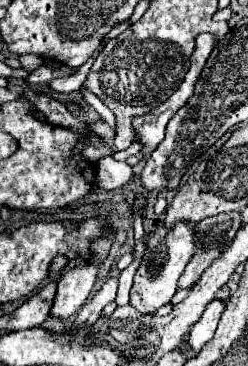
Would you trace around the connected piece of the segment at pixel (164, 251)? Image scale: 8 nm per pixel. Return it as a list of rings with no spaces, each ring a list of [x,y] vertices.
[[[160,221],[156,225],[156,229],[146,235],[144,241],[146,241],[146,253],[140,261],[136,275],[134,275],[130,305],[144,315],[152,315],[156,309],[170,303],[170,299],[178,291],[178,279],[184,273],[184,267],[196,253],[194,225],[190,225],[186,221],[176,221],[176,225],[172,229],[166,229],[166,225]]]

